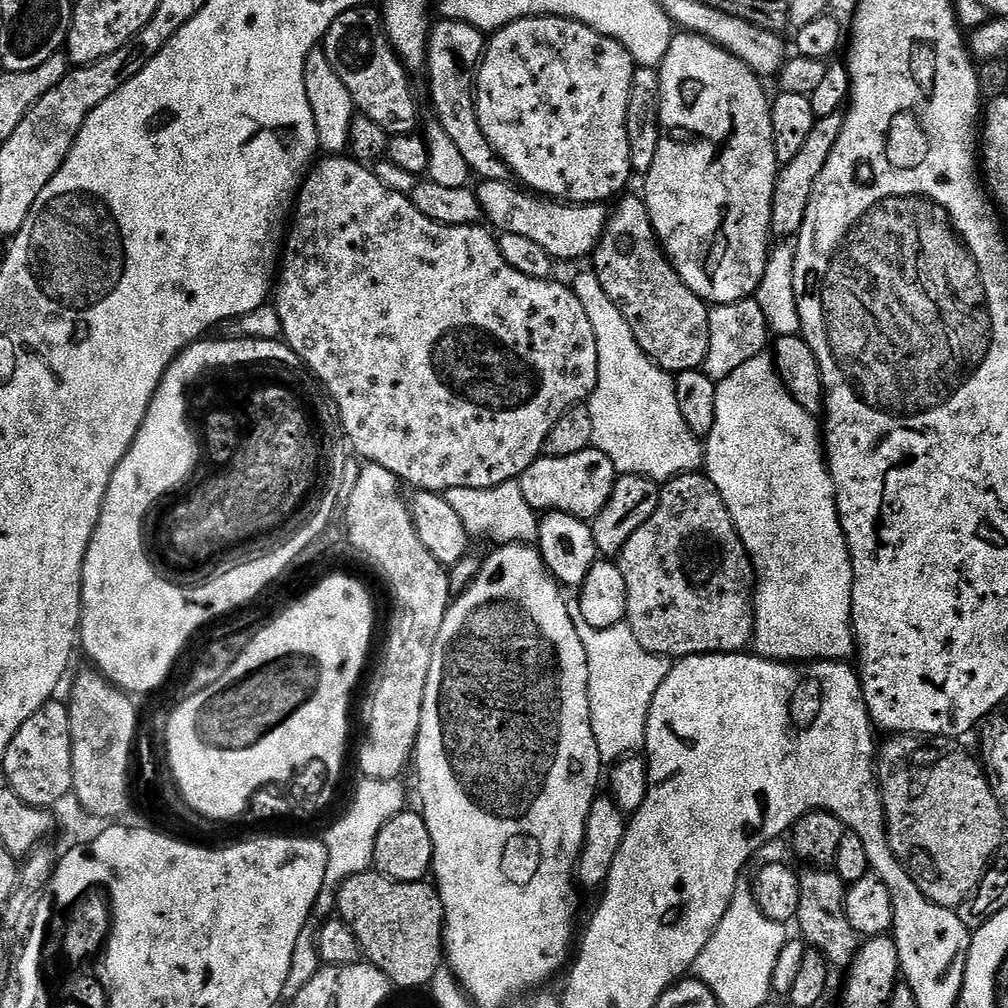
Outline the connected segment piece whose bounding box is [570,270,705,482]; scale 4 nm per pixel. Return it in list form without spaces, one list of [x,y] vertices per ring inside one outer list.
[[[588,270],[588,272],[578,273],[576,281],[571,281],[570,287],[576,293],[578,302],[582,302],[582,310],[586,310],[586,318],[590,318],[590,326],[594,326],[594,338],[598,338],[598,382],[586,401],[590,422],[594,426],[592,443],[595,449],[606,454],[606,457],[610,458],[610,461],[616,467],[617,473],[625,476],[645,476],[657,482],[667,482],[673,480],[676,476],[684,476],[687,472],[700,472],[704,468],[705,445],[702,443],[701,437],[692,433],[686,418],[682,418],[682,410],[678,410],[675,379],[669,373],[661,370],[642,350],[642,346],[638,346],[638,338],[634,338],[634,330],[630,330],[630,322],[626,322],[626,318],[622,318],[622,310],[618,310],[618,306],[614,306],[614,302],[610,302],[606,290],[602,290],[602,282],[598,282],[595,271]]]

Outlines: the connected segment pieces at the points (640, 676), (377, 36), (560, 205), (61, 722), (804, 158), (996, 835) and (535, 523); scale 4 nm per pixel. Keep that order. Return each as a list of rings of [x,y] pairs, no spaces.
[[[576,602],[569,603],[568,613],[586,650],[590,722],[601,761],[615,762],[639,753],[646,738],[650,706],[654,702],[654,694],[658,694],[658,686],[662,686],[666,678],[669,661],[646,651],[638,638],[634,638],[627,623],[621,622],[609,628],[590,626],[590,622],[582,618],[582,610]]]
[[[365,6],[351,8],[342,14],[330,26],[322,47],[326,58],[330,58],[330,66],[334,66],[338,78],[342,78],[346,90],[350,90],[350,98],[359,115],[370,118],[370,122],[377,124],[389,137],[417,131],[420,108],[412,93],[413,77],[392,49],[388,33],[384,30],[384,21],[377,9],[375,12],[371,6]]]
[[[480,180],[477,185],[474,191],[483,219],[489,220],[487,223],[497,233],[519,234],[521,238],[530,238],[530,242],[538,242],[538,246],[550,253],[556,262],[584,260],[587,256],[589,259],[599,246],[608,225],[610,212],[604,204],[561,202],[525,190],[507,180]]]
[[[53,698],[47,704],[42,705],[26,722],[22,722],[22,730],[14,734],[14,742],[6,750],[6,758],[2,761],[3,779],[8,781],[8,785],[26,802],[35,808],[51,809],[52,804],[56,804],[72,790],[72,739],[70,738],[70,714],[67,703]]]
[[[843,111],[826,114],[826,118],[816,120],[814,130],[810,130],[806,143],[802,145],[802,151],[777,171],[774,202],[772,203],[773,237],[792,238],[799,233],[802,222],[806,218],[806,206],[810,206],[810,198],[814,194],[814,182],[818,182],[818,174],[822,174],[822,169],[826,166],[826,158],[830,158],[834,150],[834,142],[838,142],[838,134],[842,134],[843,125]]]
[[[892,734],[878,748],[876,771],[884,793],[884,813],[890,846],[912,875],[912,881],[930,902],[943,908],[959,909],[960,903],[975,892],[992,862],[992,857],[1005,843],[1004,820],[1000,800],[992,789],[981,761],[963,748],[963,743],[946,736]]]
[[[519,479],[507,480],[500,483],[498,487],[474,488],[458,487],[448,490],[443,494],[444,500],[454,509],[454,514],[461,519],[463,528],[467,530],[471,537],[486,536],[494,540],[494,544],[503,546],[505,544],[535,543],[539,539],[539,515],[522,494],[522,488]]]

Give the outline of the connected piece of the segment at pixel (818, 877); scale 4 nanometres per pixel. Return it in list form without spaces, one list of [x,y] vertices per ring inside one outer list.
[[[812,866],[804,871],[808,872],[799,873],[800,897],[798,898],[798,914],[794,921],[795,927],[800,927],[799,935],[805,945],[821,952],[833,969],[847,969],[856,959],[862,940],[850,926],[850,918],[846,918],[844,879],[836,871],[824,866]]]

